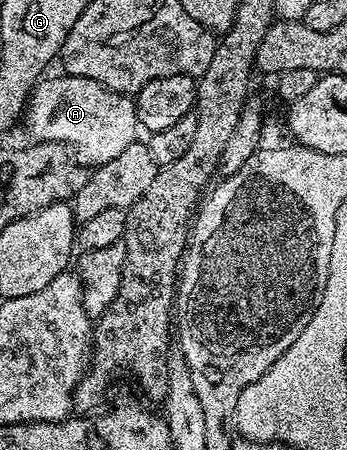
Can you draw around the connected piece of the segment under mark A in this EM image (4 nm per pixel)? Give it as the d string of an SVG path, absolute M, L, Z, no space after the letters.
M74 74L49 78L45 76L33 87L23 115L23 126L29 129L30 139L38 142L61 142L68 146L73 157L83 166L96 168L115 160L127 144L138 141L139 123L137 121L137 103L130 95L108 90L95 80L80 78Z

